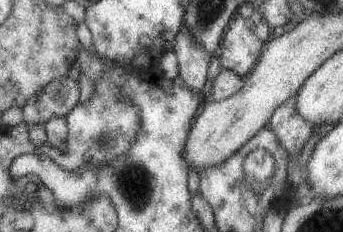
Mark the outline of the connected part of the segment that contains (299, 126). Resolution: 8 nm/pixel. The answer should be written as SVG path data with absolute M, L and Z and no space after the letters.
M296 96L290 97L274 109L268 126L289 155L299 152L315 131L314 125L304 120L297 111Z

